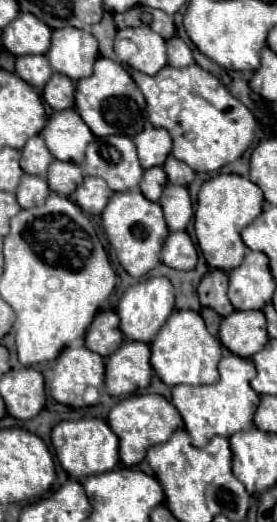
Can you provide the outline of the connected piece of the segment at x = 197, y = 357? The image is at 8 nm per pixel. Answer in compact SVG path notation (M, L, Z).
M189 310L173 312L167 324L159 330L159 334L151 342L151 366L167 386L213 384L219 378L217 374L219 360L221 344L205 330L201 316Z

